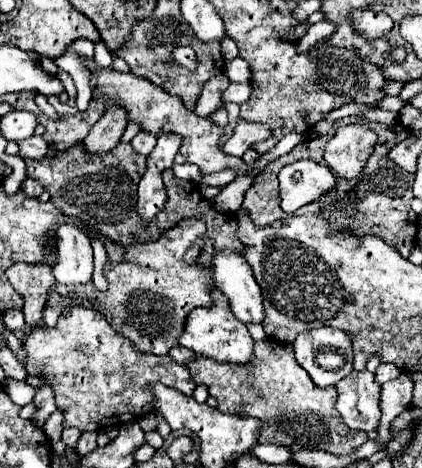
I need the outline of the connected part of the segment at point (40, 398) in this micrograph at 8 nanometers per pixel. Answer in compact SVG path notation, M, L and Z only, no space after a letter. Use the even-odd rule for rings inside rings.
M45 384L41 390L37 390L33 404L35 404L35 414L31 416L31 422L33 422L37 428L43 430L43 426L45 426L45 422L49 420L51 412L55 412L55 408L57 408L49 384Z

